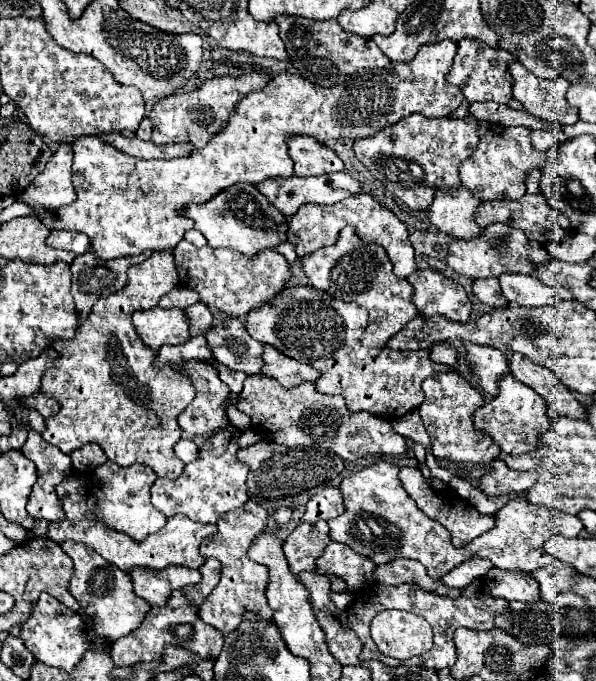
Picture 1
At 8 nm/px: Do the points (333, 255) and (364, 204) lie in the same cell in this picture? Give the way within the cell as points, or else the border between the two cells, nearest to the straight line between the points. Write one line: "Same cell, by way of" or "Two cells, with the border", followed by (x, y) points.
Two cells, with the border (314, 253), (316, 250), (320, 250), (320, 248), (335, 244), (339, 233), (345, 227), (352, 227), (360, 237), (360, 240), (365, 242)

